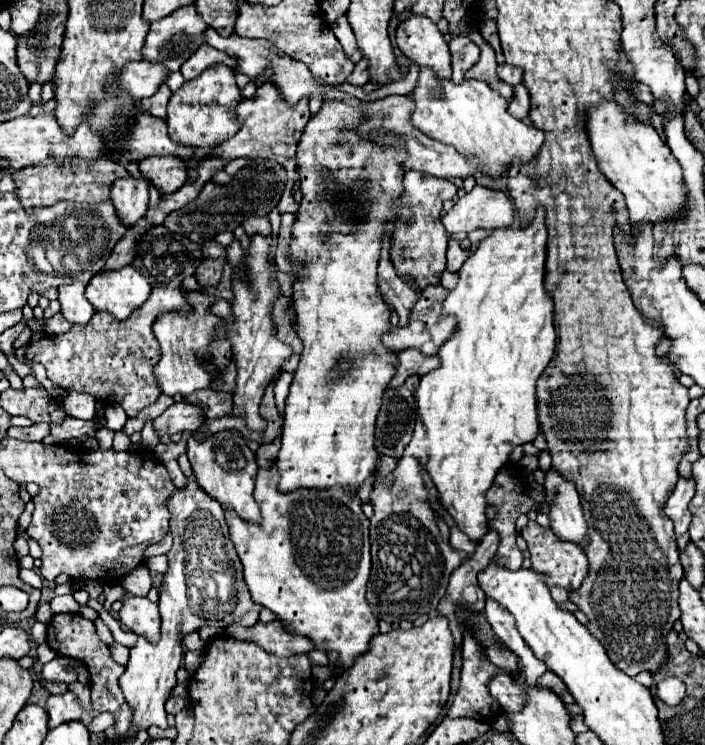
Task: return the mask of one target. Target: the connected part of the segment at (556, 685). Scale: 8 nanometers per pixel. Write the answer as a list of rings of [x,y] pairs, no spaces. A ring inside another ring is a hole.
[[[547,671],[547,673],[543,673],[541,677],[539,677],[539,681],[537,681],[541,687],[547,687],[547,689],[551,689],[565,705],[571,705],[573,703],[573,697],[571,697],[571,693],[567,691],[567,687],[565,687],[565,683],[555,675],[555,673],[551,673],[551,671]]]

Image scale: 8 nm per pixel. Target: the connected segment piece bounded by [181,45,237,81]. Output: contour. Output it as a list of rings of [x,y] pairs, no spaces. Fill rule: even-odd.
[[[201,45],[181,67],[181,73],[186,81],[192,80],[199,76],[205,69],[223,63],[227,67],[231,67],[235,71],[237,63],[235,57],[229,57],[227,53],[221,53],[217,49],[213,49],[211,45]]]

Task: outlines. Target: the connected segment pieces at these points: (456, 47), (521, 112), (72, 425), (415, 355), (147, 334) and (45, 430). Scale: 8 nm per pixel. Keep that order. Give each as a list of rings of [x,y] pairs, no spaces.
[[[457,35],[449,41],[449,51],[451,51],[451,65],[453,65],[453,83],[461,83],[467,69],[471,69],[479,61],[479,47],[463,35]]]
[[[515,85],[513,87],[513,99],[509,103],[509,113],[513,113],[513,117],[517,119],[525,119],[529,113],[529,93],[523,85]]]
[[[67,417],[61,425],[51,425],[51,435],[59,441],[67,441],[71,437],[95,437],[95,431],[95,421],[83,421],[73,417]]]
[[[405,349],[399,353],[401,357],[401,365],[397,367],[397,373],[393,377],[393,381],[389,383],[389,387],[399,387],[407,377],[411,375],[425,375],[433,369],[439,367],[439,357],[427,357],[423,355],[419,349]]]
[[[153,287],[149,299],[141,309],[135,309],[129,319],[117,321],[107,311],[97,311],[89,325],[73,325],[69,333],[63,335],[47,335],[37,343],[25,347],[25,359],[41,363],[47,371],[47,379],[67,391],[81,391],[93,395],[101,403],[117,403],[125,409],[129,417],[135,417],[139,411],[155,403],[159,391],[155,393],[151,387],[157,387],[157,379],[153,377],[153,365],[157,357],[151,357],[155,351],[153,323],[161,313],[169,311],[185,311],[189,309],[185,295],[181,289],[169,287]]]
[[[37,423],[33,427],[11,427],[7,435],[21,441],[43,441],[49,435],[49,423]]]

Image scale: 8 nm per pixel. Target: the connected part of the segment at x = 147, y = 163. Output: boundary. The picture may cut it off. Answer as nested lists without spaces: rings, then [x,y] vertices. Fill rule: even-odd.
[[[147,157],[139,161],[139,171],[161,193],[175,193],[187,183],[187,171],[181,157]]]

